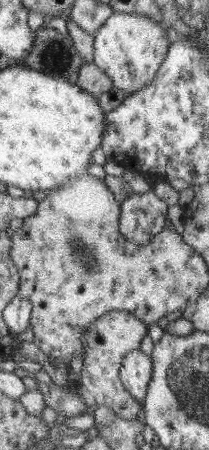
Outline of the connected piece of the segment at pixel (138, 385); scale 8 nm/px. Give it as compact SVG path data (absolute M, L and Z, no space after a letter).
M137 349L125 357L122 368L122 379L125 387L139 399L145 401L152 386L153 374L156 373L156 363L153 357Z

